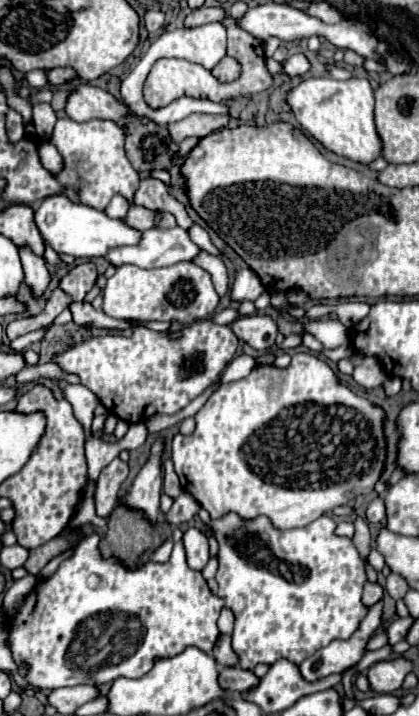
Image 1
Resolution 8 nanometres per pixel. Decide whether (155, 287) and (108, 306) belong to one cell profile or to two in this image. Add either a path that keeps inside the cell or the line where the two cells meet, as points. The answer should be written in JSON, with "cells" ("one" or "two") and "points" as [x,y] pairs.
{"cells":"one","points":[[148,300]]}

